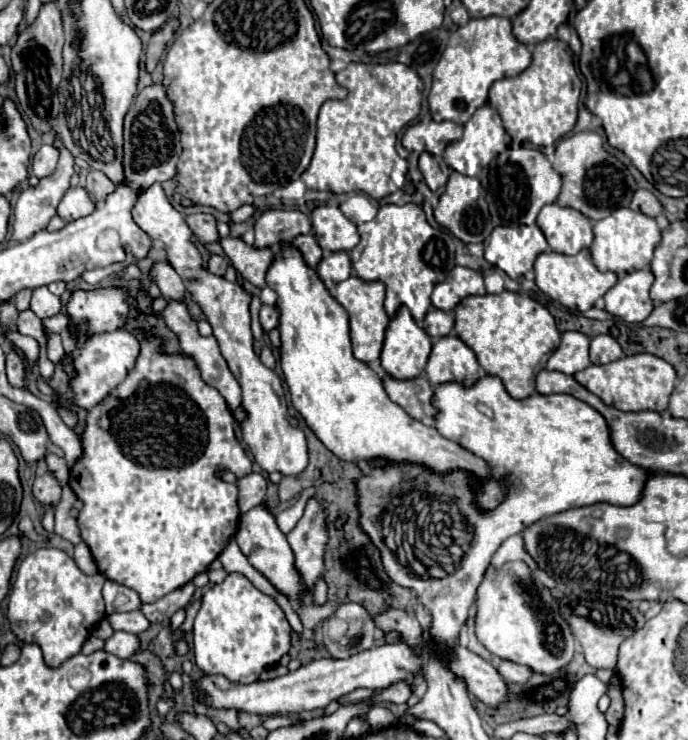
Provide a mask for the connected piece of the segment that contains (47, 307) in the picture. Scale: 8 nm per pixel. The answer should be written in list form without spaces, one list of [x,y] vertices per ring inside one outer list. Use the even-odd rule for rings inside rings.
[[[38,287],[32,291],[32,299],[30,299],[30,309],[38,315],[38,317],[52,317],[60,311],[62,303],[60,297],[52,295],[48,291],[48,287]]]

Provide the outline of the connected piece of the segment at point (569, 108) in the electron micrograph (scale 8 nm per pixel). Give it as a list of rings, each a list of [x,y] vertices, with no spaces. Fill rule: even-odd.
[[[546,39],[534,47],[532,63],[526,71],[500,79],[490,87],[488,105],[500,113],[504,129],[514,143],[528,141],[534,147],[548,147],[572,131],[580,91],[582,81],[574,69],[570,47],[564,41]]]

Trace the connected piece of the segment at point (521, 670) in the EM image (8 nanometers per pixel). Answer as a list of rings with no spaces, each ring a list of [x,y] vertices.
[[[500,661],[498,665],[498,673],[510,681],[510,683],[526,683],[532,675],[532,669],[526,667],[526,665],[518,665],[518,663],[512,663],[512,661]]]

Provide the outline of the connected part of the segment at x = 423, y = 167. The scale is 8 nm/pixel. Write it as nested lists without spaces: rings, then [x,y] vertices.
[[[422,153],[420,155],[420,171],[424,175],[426,185],[436,193],[440,191],[450,175],[450,167],[446,167],[446,163],[441,157],[434,157],[430,153]]]

